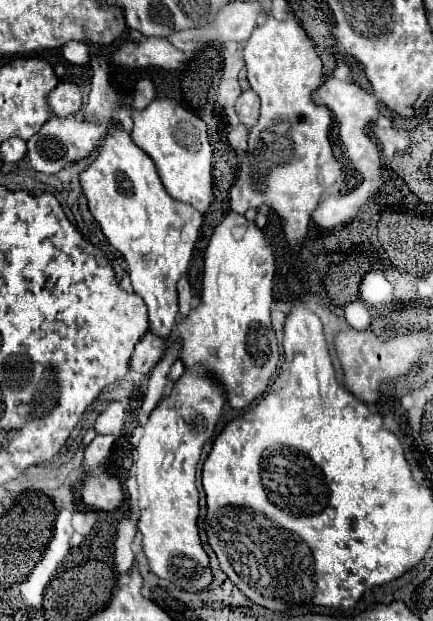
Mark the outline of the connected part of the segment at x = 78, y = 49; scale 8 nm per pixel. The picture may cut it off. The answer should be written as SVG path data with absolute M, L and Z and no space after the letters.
M71 40L71 42L67 42L67 44L61 46L61 52L73 64L87 64L87 52L89 50L87 50L87 46L83 42Z

